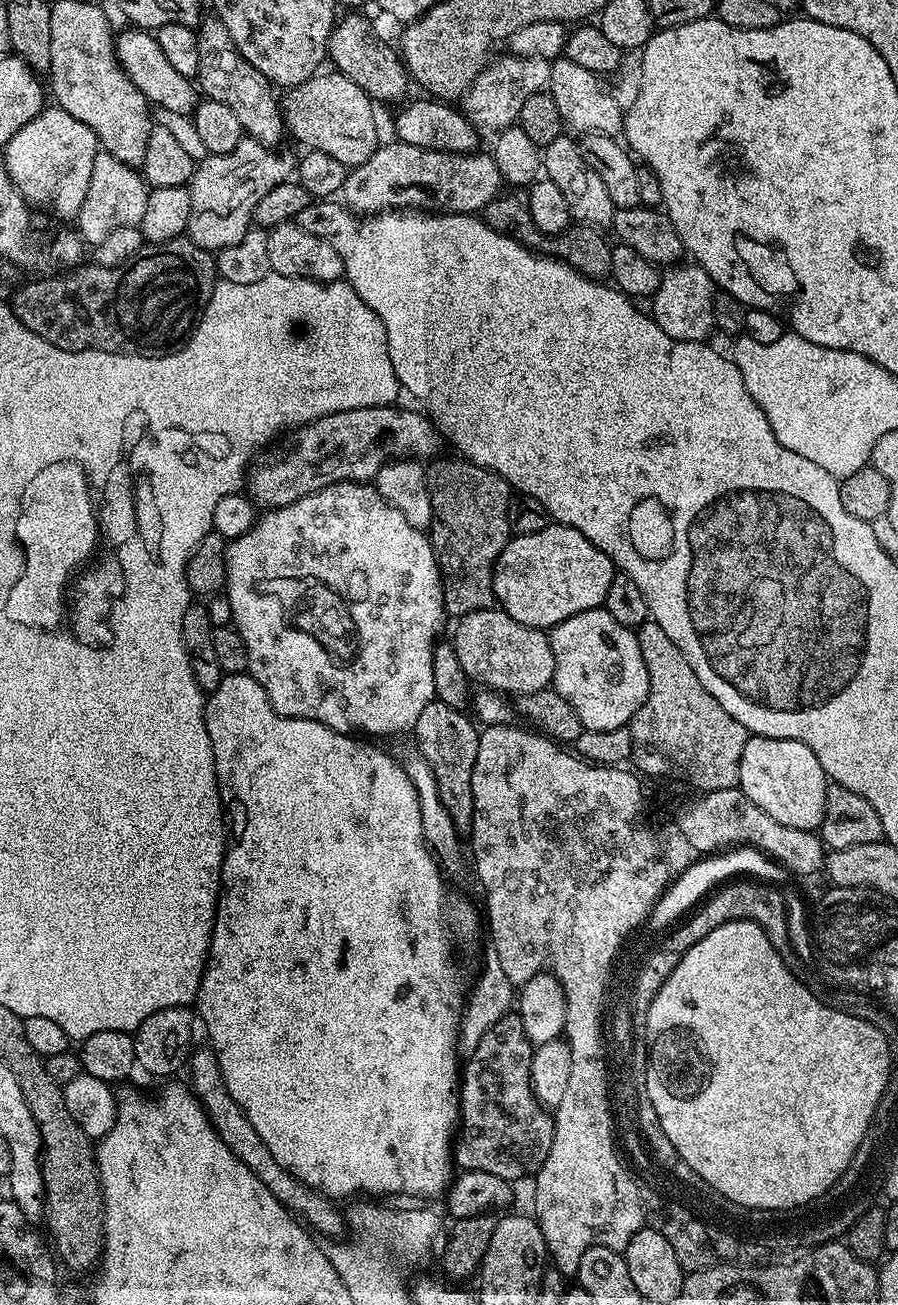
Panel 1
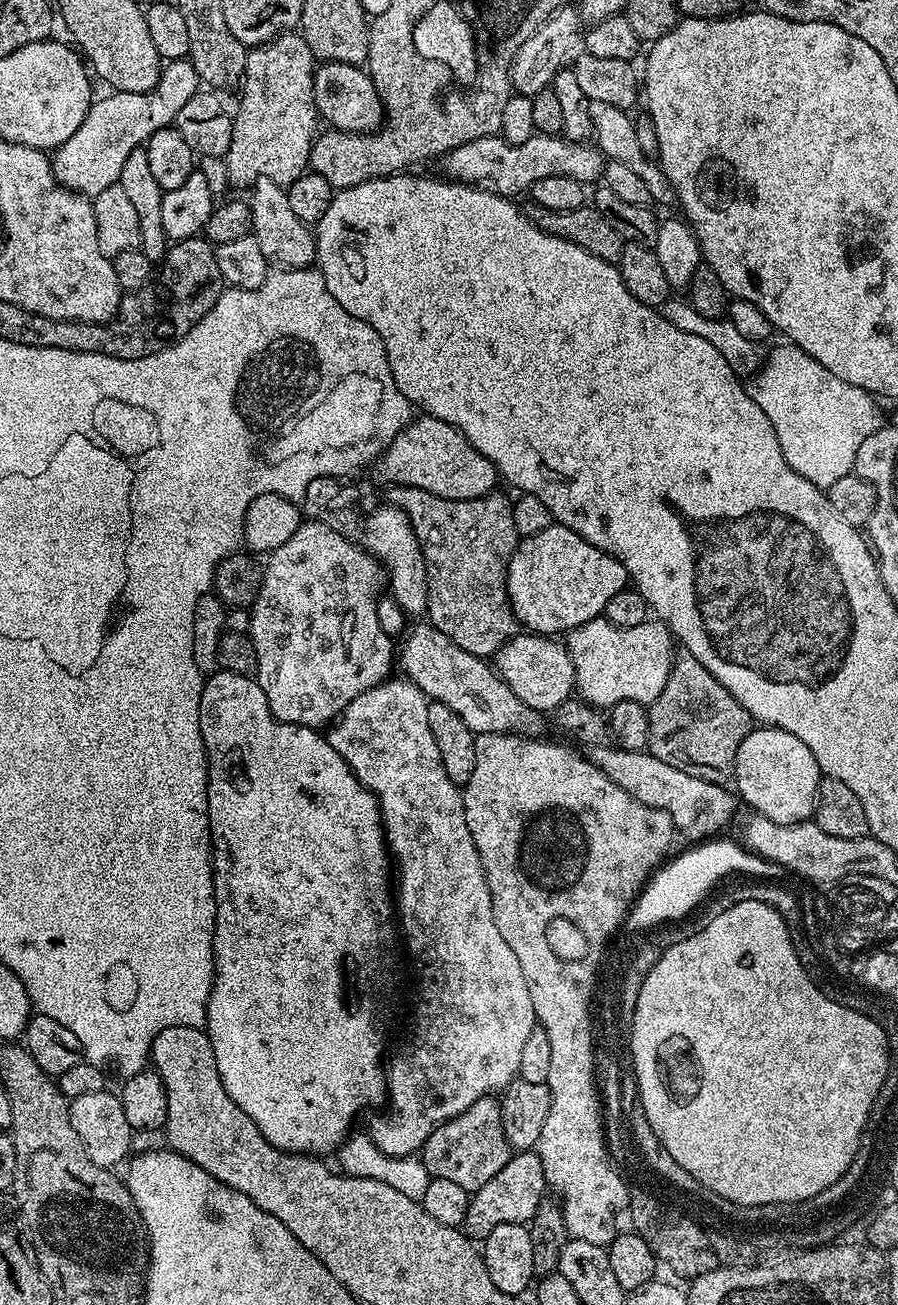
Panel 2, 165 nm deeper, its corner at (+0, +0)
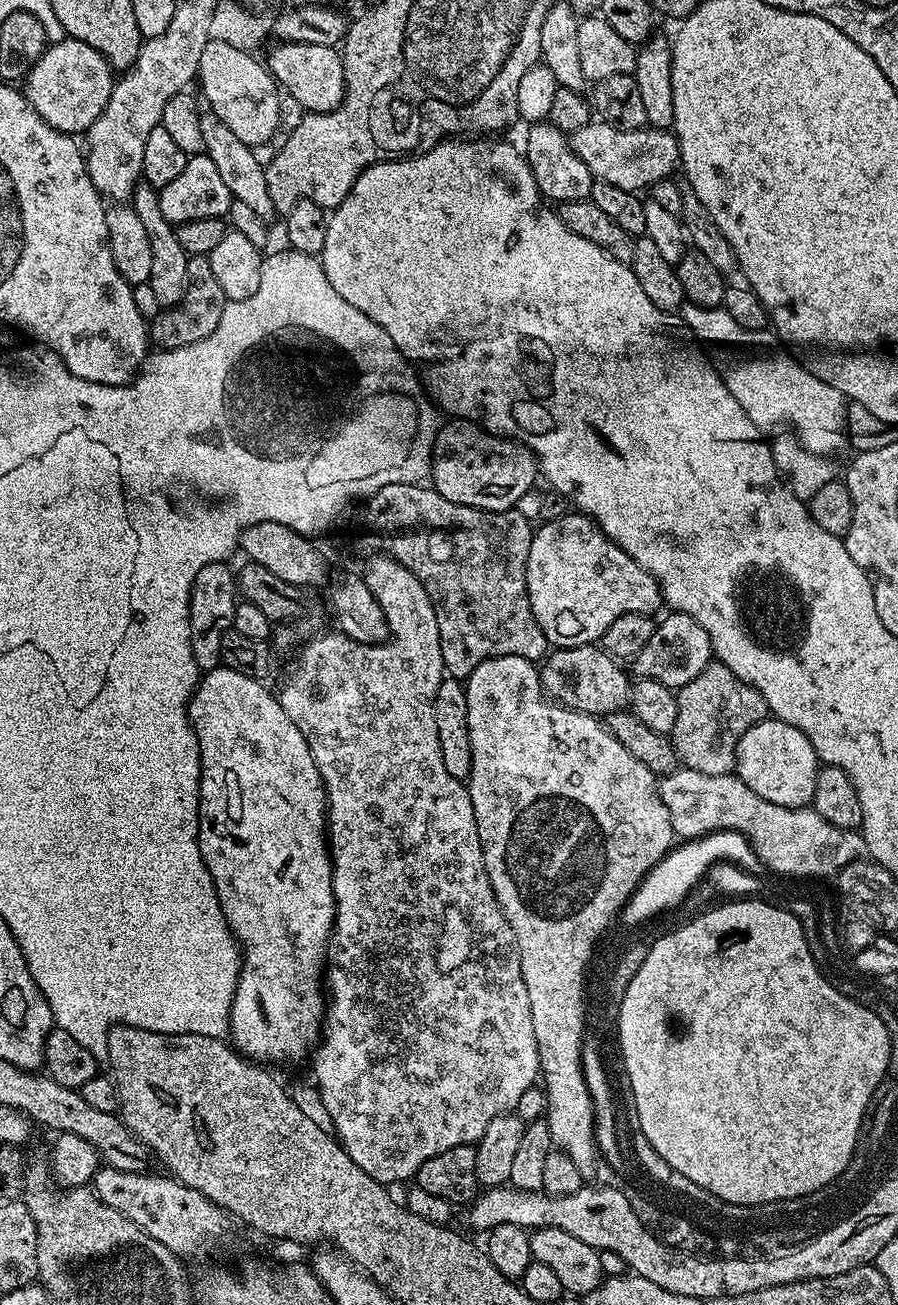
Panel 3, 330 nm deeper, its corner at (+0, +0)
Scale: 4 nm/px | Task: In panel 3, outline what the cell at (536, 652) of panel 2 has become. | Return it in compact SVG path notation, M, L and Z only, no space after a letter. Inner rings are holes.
M583 644L573 648L556 648L543 661L540 668L540 684L544 687L545 697L551 698L555 703L566 708L573 708L575 712L585 712L587 716L606 718L612 712L622 712L629 707L632 699L633 681L620 668L615 656L609 656L603 648L596 644Z

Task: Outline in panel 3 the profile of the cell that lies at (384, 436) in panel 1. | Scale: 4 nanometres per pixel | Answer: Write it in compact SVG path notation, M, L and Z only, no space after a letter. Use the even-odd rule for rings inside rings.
M453 419L439 429L436 443L432 446L432 471L430 473L431 487L436 489L442 498L450 498L450 502L458 502L462 506L470 506L487 512L505 512L516 508L522 494L533 491L535 480L538 480L538 465L536 455L524 444L516 440L507 440L504 436L495 436L478 424L469 420Z

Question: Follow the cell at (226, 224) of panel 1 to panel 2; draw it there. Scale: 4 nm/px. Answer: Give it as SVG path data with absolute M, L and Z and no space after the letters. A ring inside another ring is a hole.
M299 31L285 32L269 44L255 45L249 51L242 81L244 97L240 105L234 108L230 150L226 157L230 185L247 189L260 178L270 178L270 182L287 186L309 171L308 159L312 153L312 143L318 135L313 75L314 57Z

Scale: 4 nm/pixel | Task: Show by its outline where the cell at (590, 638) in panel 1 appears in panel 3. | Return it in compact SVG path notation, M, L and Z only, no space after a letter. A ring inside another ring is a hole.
M669 611L668 617L657 623L650 642L636 655L634 667L636 676L646 680L657 680L666 685L667 688L679 690L690 682L690 678L698 678L702 670L706 670L708 664L713 663L712 643L710 634L690 618L690 614Z

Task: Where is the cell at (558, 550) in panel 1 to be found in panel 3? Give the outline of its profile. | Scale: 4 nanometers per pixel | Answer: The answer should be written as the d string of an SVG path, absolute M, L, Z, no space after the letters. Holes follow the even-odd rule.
M575 510L562 518L545 520L533 531L530 558L526 558L526 586L530 610L534 610L534 618L542 634L546 634L549 645L556 648L596 644L614 618L622 618L622 614L656 614L662 608L656 579L642 570L642 566L638 566L638 562L619 548L590 517Z

